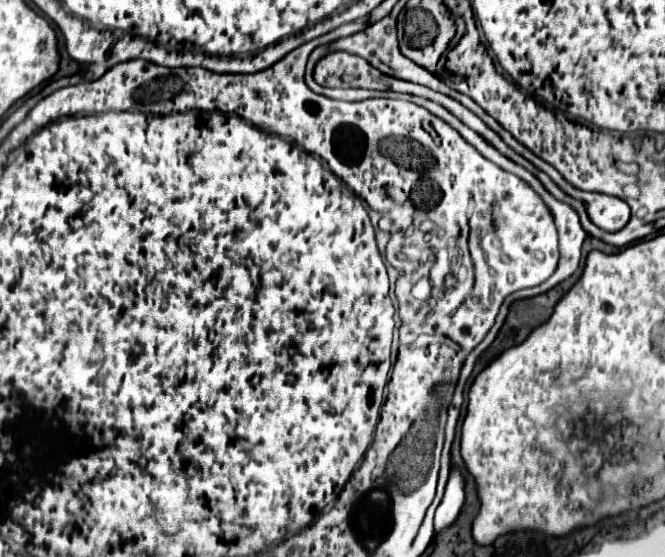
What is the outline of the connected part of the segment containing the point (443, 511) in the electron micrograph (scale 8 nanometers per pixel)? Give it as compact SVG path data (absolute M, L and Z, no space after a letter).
M452 471L448 485L446 485L446 493L444 499L440 503L440 507L436 509L436 517L434 517L434 529L442 531L444 527L448 527L460 513L460 507L464 503L464 477L460 475L460 471Z

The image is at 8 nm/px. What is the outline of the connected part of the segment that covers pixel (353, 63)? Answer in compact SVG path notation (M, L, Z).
M332 51L314 69L314 81L324 87L362 87L362 57Z

